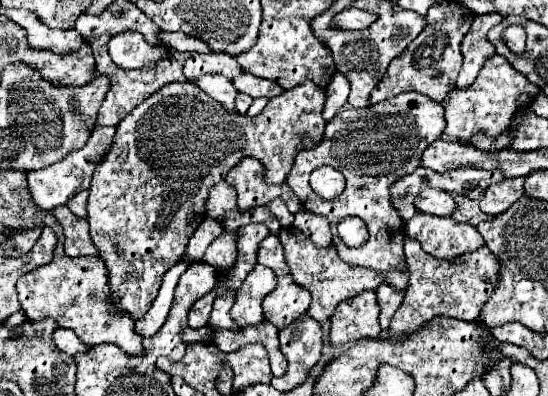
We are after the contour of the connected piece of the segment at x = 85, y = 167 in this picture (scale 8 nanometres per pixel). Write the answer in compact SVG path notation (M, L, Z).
M96 127L92 131L92 135L90 135L90 139L88 139L88 143L86 143L84 149L80 149L76 153L70 153L68 157L64 157L56 165L50 165L48 169L40 169L40 171L28 173L28 187L30 187L30 193L32 193L34 203L40 209L52 211L54 207L66 205L66 201L70 197L74 197L76 193L80 193L84 189L90 189L94 167L102 161L102 157L110 149L110 145L114 141L114 133L116 133L116 127Z

